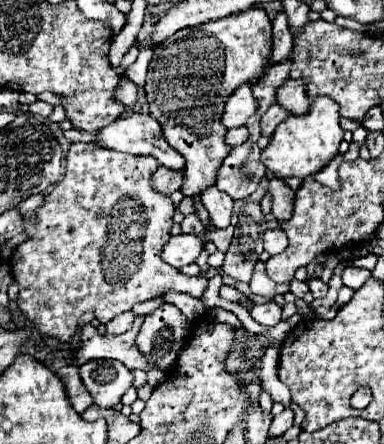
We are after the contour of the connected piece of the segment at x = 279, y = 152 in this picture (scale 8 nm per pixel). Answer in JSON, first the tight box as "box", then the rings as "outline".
{"box":[262,97,342,179],"outline":[[[316,97],[312,99],[312,107],[308,115],[294,115],[286,117],[270,137],[270,143],[262,151],[262,161],[266,169],[274,173],[278,179],[290,179],[290,177],[312,177],[318,171],[322,171],[336,155],[338,155],[338,145],[342,141],[342,127],[340,127],[340,115],[338,115],[338,105],[330,97]]]}

